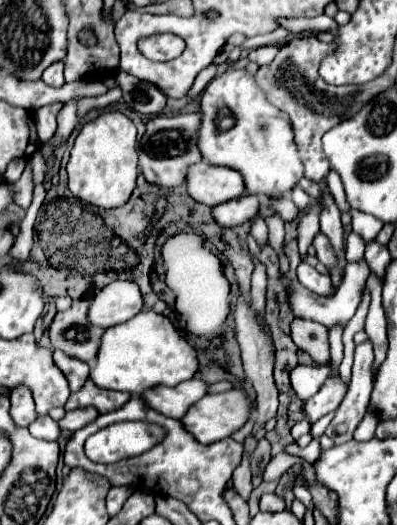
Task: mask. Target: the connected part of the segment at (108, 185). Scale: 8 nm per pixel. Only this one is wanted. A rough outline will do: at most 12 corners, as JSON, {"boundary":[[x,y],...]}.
{"boundary":[[85,123],[67,163],[71,193],[125,205],[139,175],[135,123]]}

